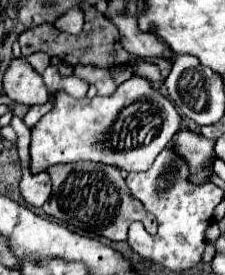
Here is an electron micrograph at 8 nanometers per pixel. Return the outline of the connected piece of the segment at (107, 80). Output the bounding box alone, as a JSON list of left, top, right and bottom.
[74,68,116,96]

